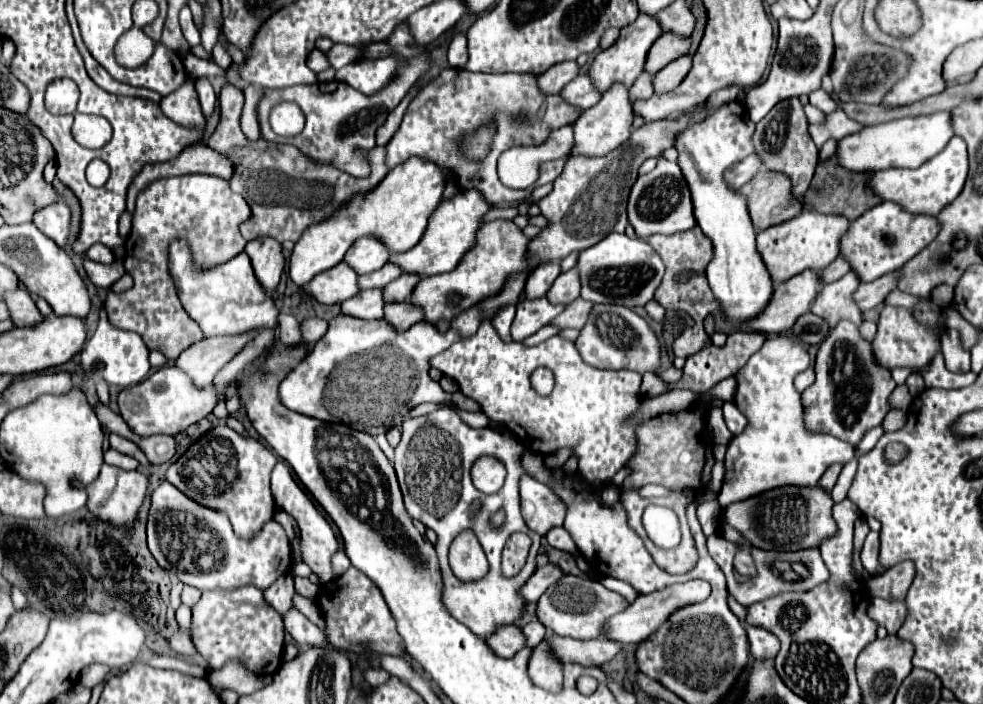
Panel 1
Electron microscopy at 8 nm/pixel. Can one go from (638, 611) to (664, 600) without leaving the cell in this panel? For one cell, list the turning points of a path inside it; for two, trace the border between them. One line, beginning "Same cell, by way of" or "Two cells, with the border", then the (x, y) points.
Same cell, by way of (653, 612)

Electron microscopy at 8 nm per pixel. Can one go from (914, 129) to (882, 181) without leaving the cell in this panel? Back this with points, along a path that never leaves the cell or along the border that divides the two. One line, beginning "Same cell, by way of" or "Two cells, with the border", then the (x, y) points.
Two cells, with the border (871, 174), (893, 168), (917, 169), (928, 159), (940, 153), (954, 136)

